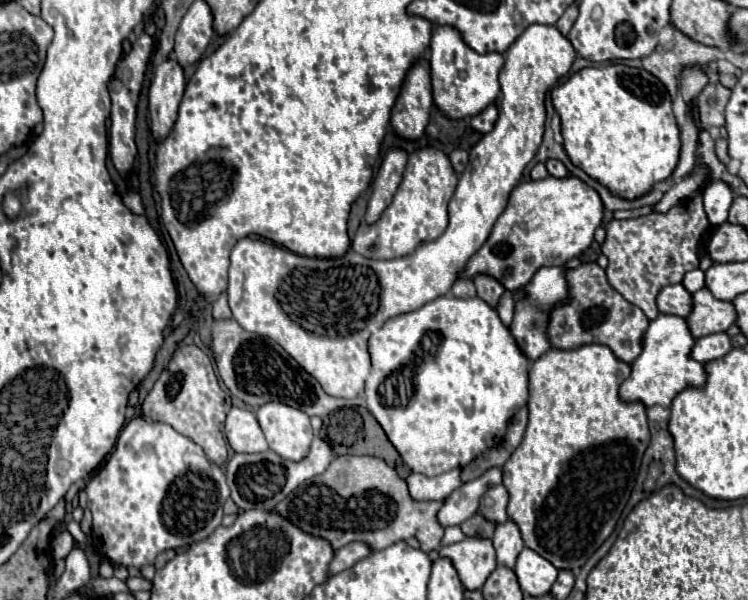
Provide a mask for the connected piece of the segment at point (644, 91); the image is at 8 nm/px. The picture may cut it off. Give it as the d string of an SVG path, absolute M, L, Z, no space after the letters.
M605 65L605 67L585 67L571 75L563 85L551 91L551 101L555 111L561 115L563 147L571 163L583 169L591 179L605 185L613 195L621 199L637 199L651 193L655 183L671 177L675 165L679 163L679 127L671 107L671 95L665 85L647 73L645 69L633 69L627 65Z

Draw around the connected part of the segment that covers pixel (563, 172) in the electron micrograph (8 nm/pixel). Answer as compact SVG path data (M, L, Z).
M549 159L545 165L547 165L547 171L549 171L551 177L567 177L569 175L565 165L561 161L557 161L557 159Z

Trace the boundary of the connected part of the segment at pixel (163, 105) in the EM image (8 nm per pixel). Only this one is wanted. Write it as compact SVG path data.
M175 59L163 61L155 69L155 77L149 87L149 119L151 119L151 137L159 143L175 125L179 111L179 101L185 91L183 69Z

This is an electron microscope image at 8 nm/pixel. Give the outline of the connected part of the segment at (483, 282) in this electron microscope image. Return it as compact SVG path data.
M477 275L473 279L475 283L475 289L477 289L477 295L487 303L491 305L491 309L497 309L499 307L499 301L505 293L503 285L499 281L495 281L493 277L487 277L487 275Z

